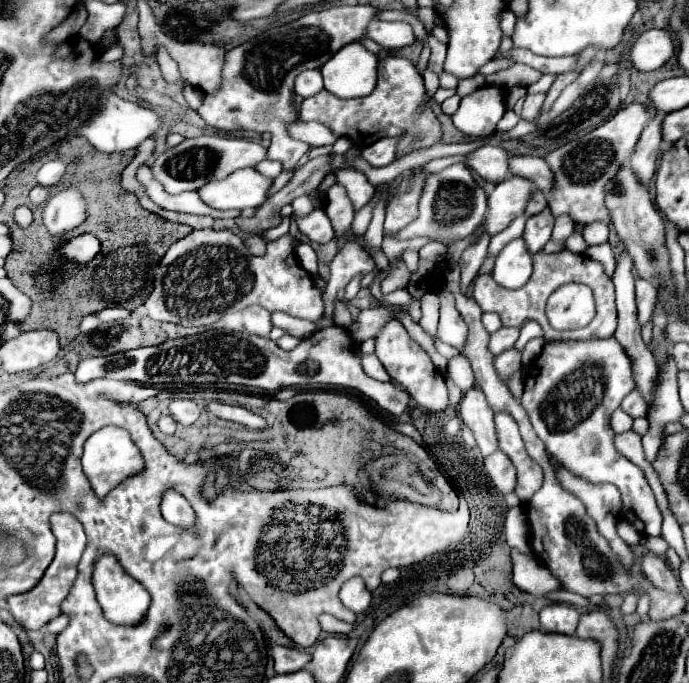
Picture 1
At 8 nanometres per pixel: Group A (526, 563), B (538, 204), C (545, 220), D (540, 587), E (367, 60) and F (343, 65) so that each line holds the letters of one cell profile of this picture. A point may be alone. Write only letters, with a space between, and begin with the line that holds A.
A D
B
C
E F

